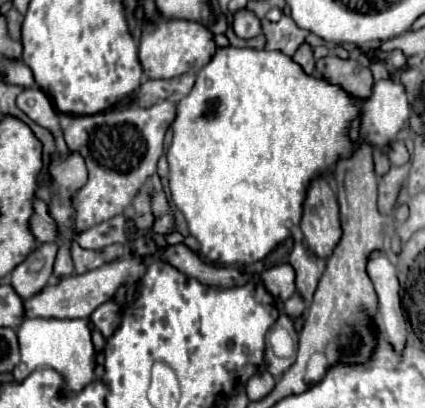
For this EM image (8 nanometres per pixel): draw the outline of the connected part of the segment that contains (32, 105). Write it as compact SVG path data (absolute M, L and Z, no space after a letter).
M28 87L28 89L24 89L24 91L18 95L16 105L18 105L32 121L36 121L38 125L50 129L56 139L62 139L62 129L58 129L58 127L60 127L58 111L54 109L50 97L48 97L40 87Z

